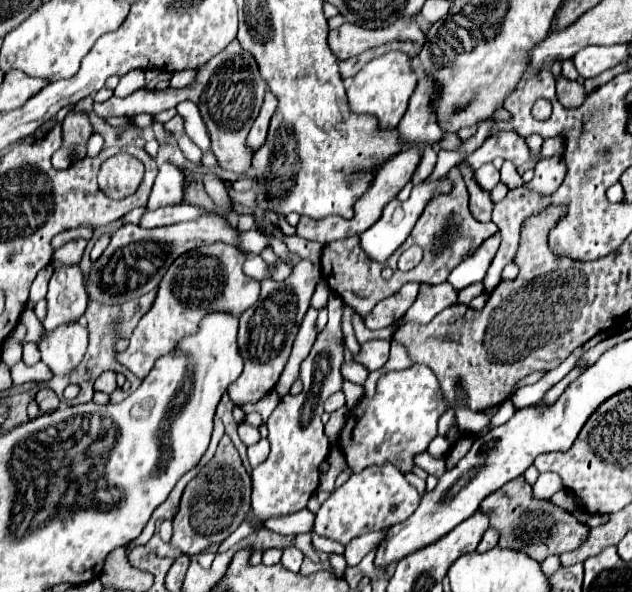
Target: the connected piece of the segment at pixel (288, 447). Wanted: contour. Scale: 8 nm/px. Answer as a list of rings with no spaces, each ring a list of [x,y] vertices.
[[[332,293],[328,301],[328,325],[318,335],[310,355],[300,365],[300,379],[304,383],[304,391],[300,395],[286,395],[278,403],[278,407],[272,411],[268,419],[268,441],[270,441],[270,455],[268,459],[252,471],[252,509],[254,515],[262,521],[270,517],[290,515],[300,509],[306,509],[308,499],[318,487],[320,479],[320,463],[330,453],[330,443],[324,433],[324,425],[320,421],[324,409],[324,401],[340,391],[342,377],[340,377],[340,365],[344,361],[342,355],[342,331],[340,331],[340,319],[342,319],[342,299],[340,295]]]

